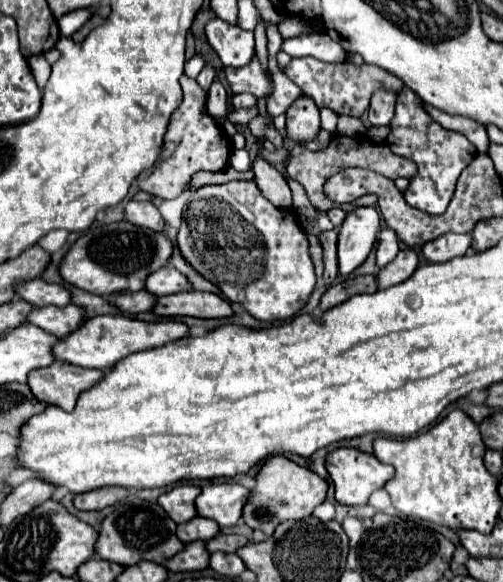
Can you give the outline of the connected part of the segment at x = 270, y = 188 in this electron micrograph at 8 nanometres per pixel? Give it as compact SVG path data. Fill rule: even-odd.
M256 137L256 141L258 141L258 155L252 165L254 183L272 205L276 205L278 209L292 209L292 195L286 179L262 157L264 137Z

